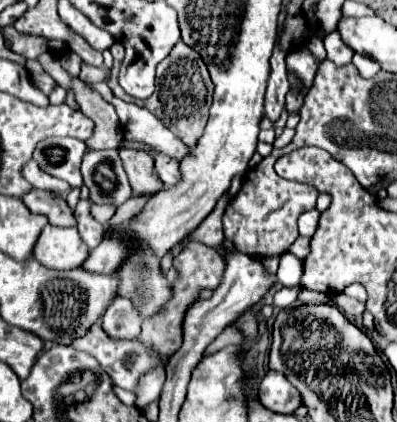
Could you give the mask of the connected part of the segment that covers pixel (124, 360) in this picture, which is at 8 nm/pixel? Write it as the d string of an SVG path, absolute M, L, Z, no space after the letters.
M100 322L94 324L94 326L88 330L88 334L86 334L84 338L74 340L72 346L78 348L78 350L82 350L82 352L88 352L90 356L94 356L94 358L100 362L102 370L112 378L112 382L114 382L116 386L120 386L120 388L130 390L130 392L136 390L138 378L140 378L146 370L150 370L150 368L154 366L154 362L156 362L156 356L152 356L150 350L146 350L136 338L134 338L134 340L110 340L110 336L102 330Z

